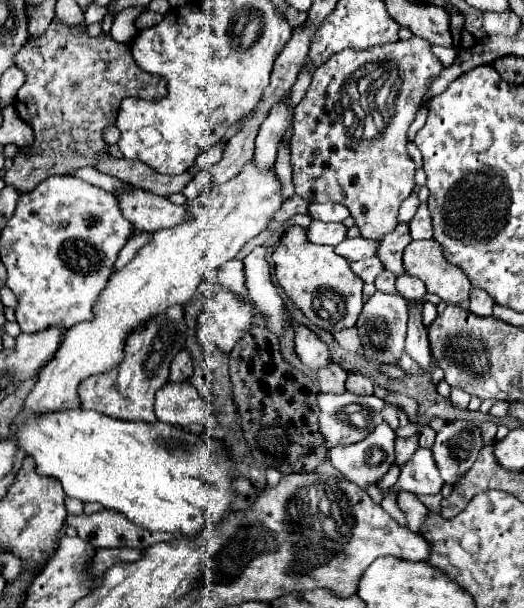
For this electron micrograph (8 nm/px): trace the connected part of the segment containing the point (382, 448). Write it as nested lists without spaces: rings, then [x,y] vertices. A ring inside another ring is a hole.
[[[381,423],[361,443],[345,447],[337,445],[331,449],[329,459],[345,479],[361,489],[367,489],[369,485],[377,485],[395,463],[393,441],[395,431],[387,423]]]

